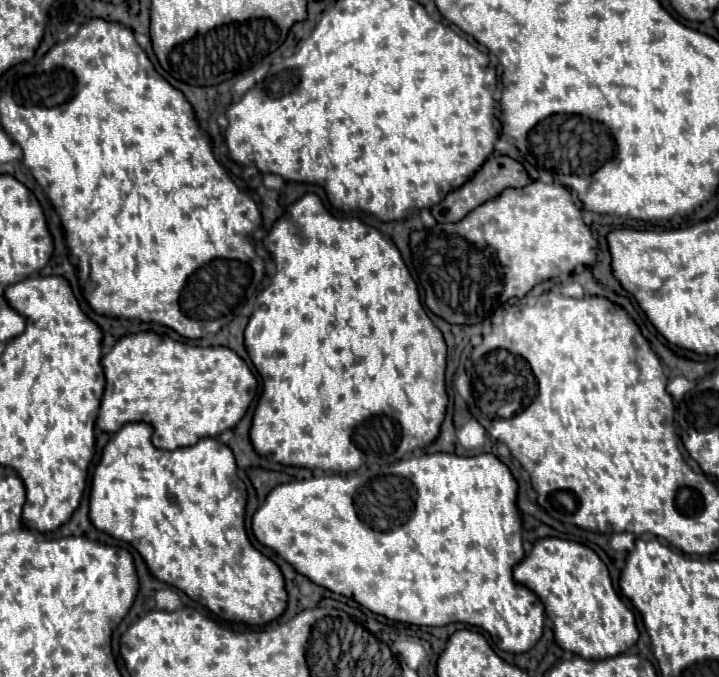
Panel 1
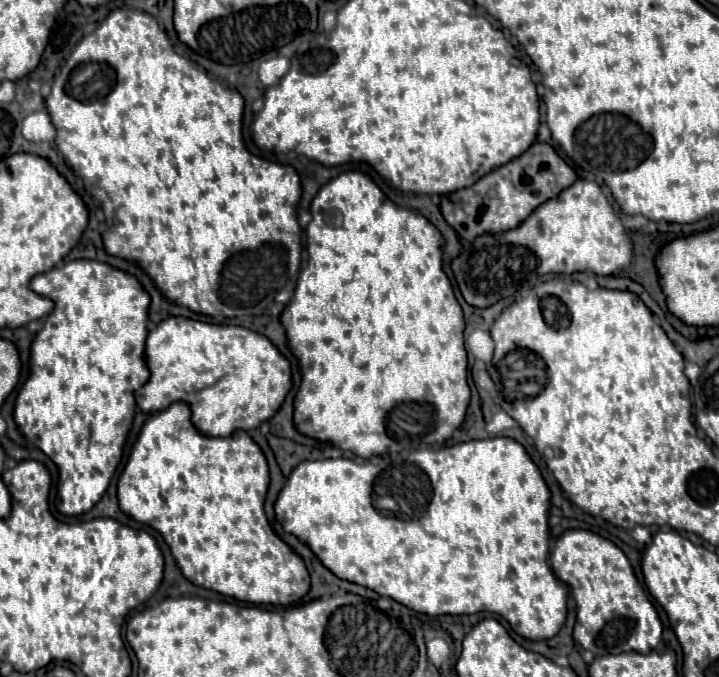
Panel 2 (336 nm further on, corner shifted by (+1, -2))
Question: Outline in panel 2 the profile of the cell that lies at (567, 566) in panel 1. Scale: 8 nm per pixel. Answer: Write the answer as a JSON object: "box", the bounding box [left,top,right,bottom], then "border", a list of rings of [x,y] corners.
{"box":[550,529,662,655],"border":[[[570,529],[556,541],[554,551],[550,553],[550,565],[554,575],[570,587],[578,603],[576,619],[580,625],[574,625],[574,639],[584,649],[594,655],[624,651],[650,653],[658,645],[662,639],[662,621],[646,591],[638,583],[628,557],[618,545],[598,533]]]}

